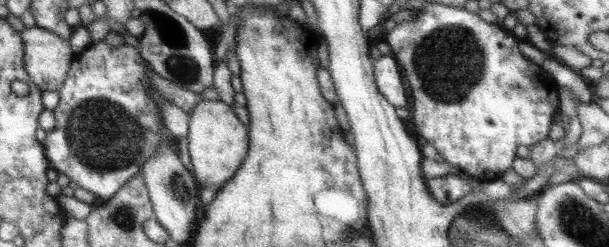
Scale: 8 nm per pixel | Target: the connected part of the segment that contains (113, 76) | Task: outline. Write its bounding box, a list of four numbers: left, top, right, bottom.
[42,40,166,200]

